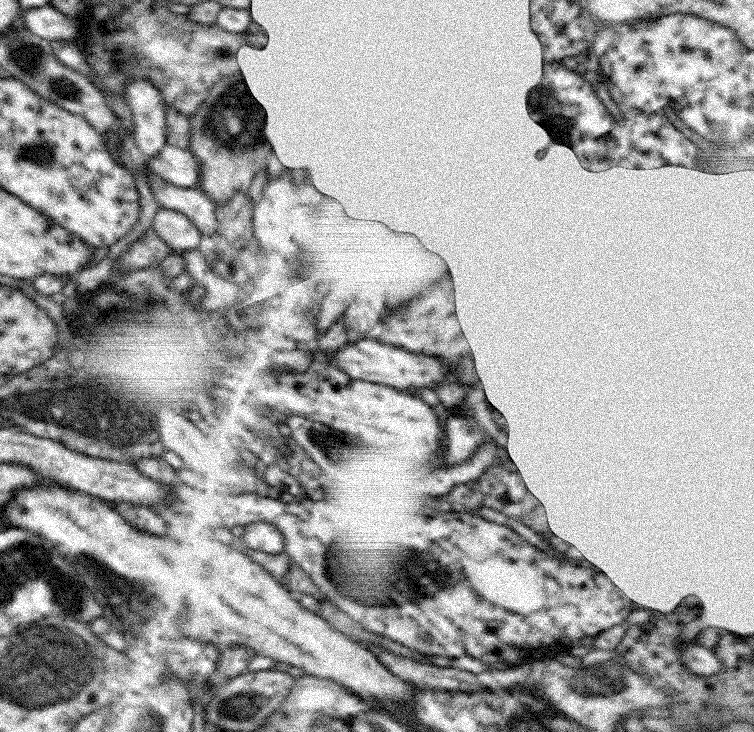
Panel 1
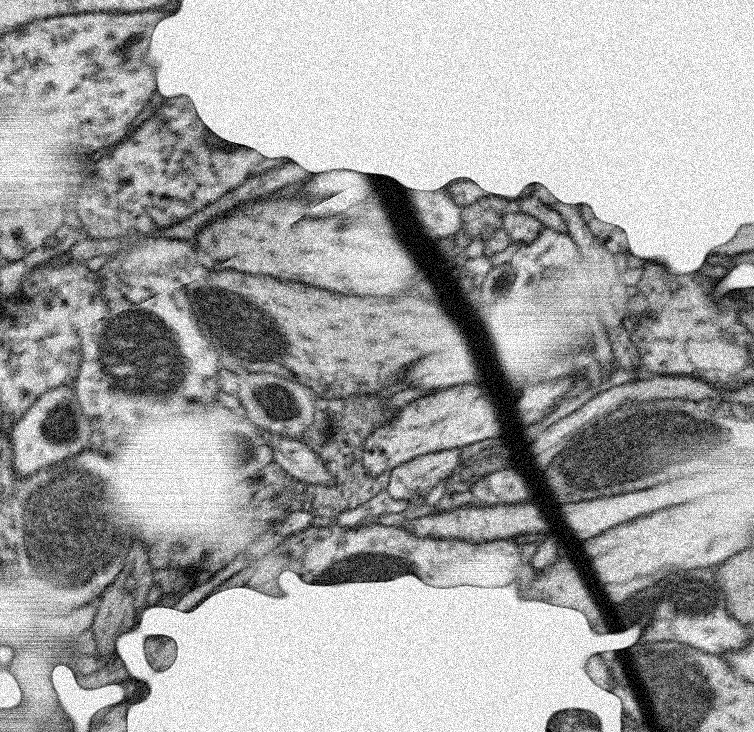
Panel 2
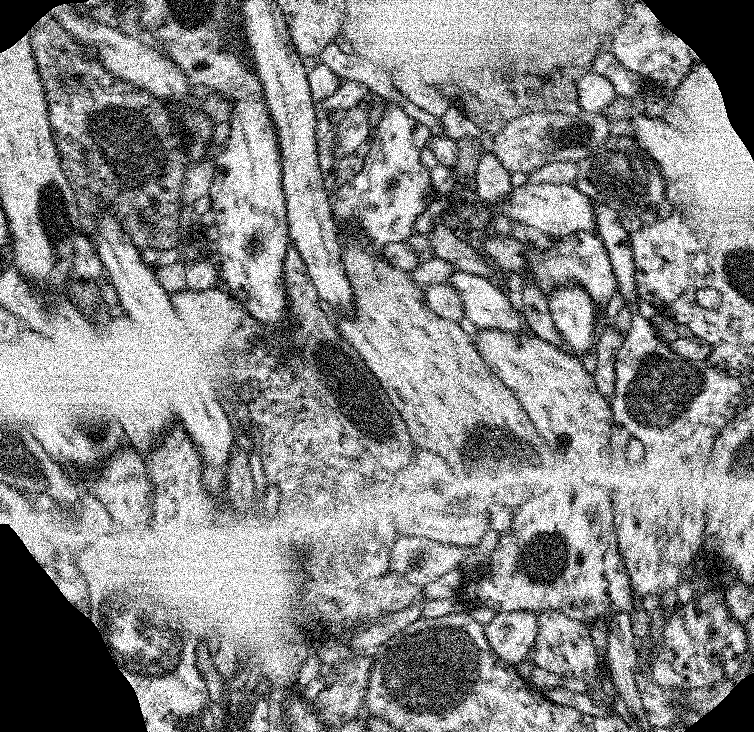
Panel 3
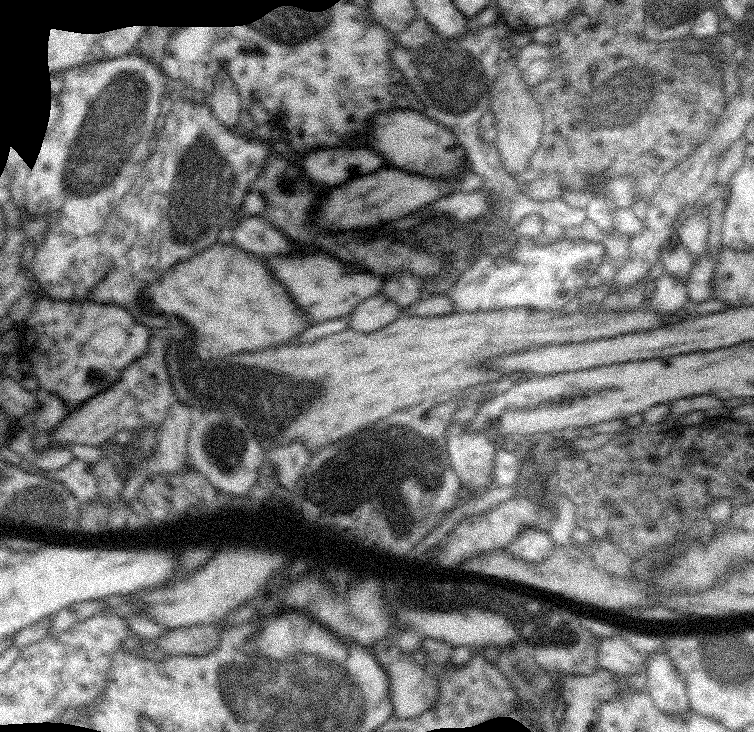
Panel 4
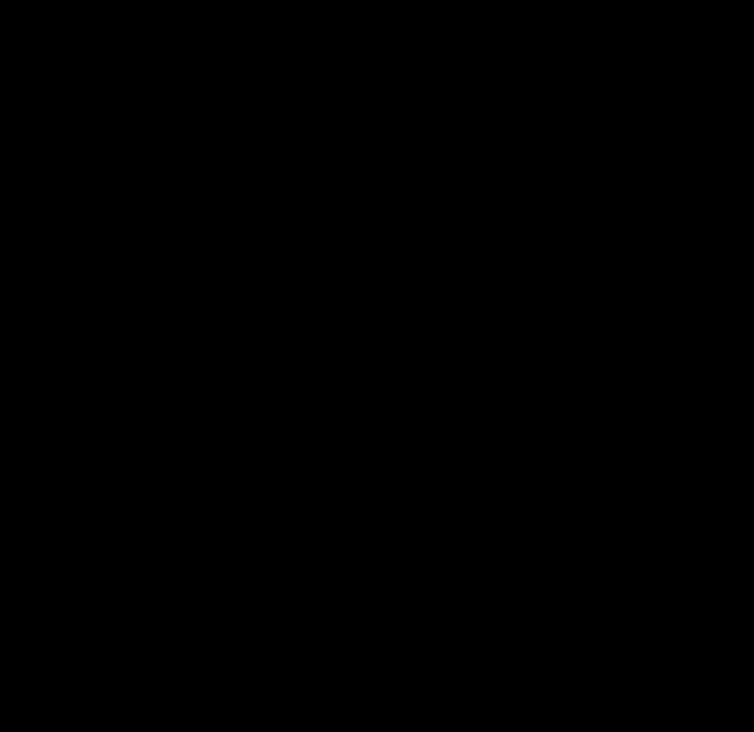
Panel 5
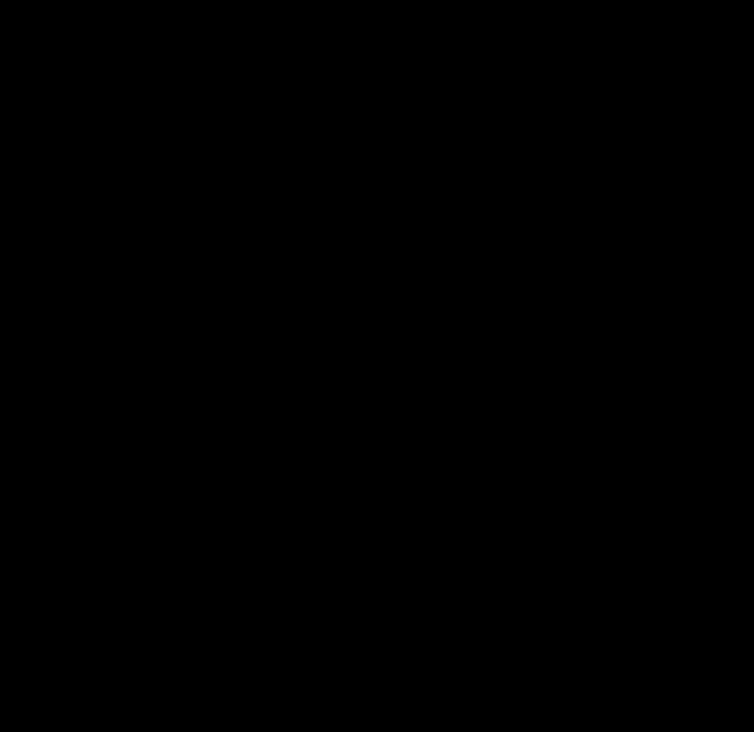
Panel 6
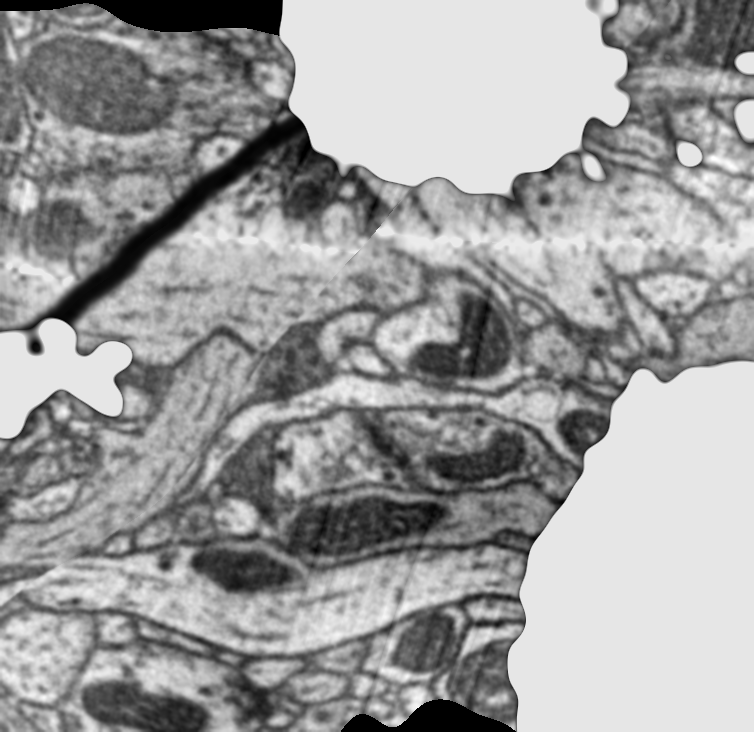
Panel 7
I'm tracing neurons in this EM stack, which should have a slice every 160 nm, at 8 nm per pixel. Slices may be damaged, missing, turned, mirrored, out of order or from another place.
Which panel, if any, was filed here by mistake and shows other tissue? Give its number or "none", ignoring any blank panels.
none

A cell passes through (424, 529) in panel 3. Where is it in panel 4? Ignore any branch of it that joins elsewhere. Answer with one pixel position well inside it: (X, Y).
(172, 453)

